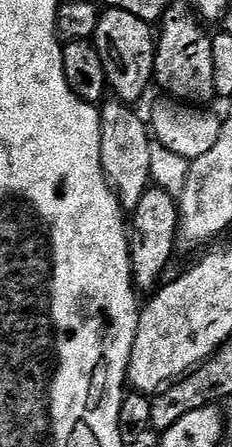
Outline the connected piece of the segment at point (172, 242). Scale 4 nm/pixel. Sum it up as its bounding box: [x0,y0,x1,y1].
[129,188,179,292]

